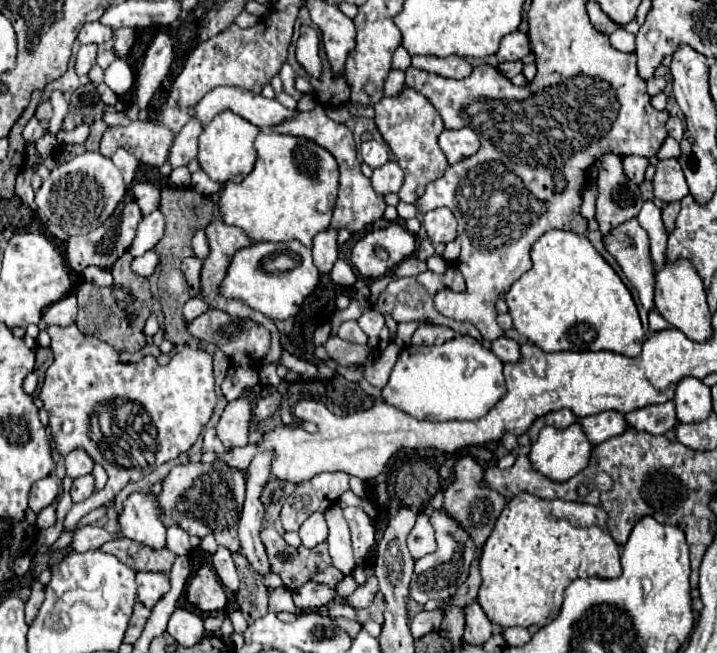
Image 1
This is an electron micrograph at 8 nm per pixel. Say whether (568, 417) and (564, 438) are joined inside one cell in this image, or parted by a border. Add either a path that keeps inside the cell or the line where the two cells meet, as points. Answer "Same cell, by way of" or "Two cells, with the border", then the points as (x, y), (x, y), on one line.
Two cells, with the border (531, 443), (535, 443), (538, 440), (541, 428), (552, 426), (565, 429), (577, 420)

